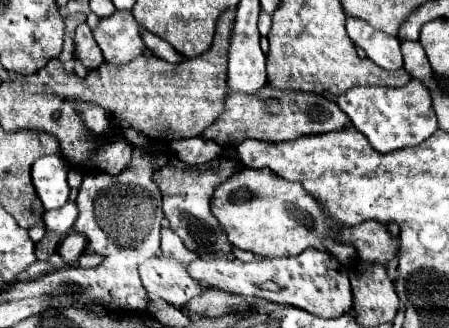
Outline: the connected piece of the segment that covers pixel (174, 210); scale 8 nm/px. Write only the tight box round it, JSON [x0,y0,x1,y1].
[155,150,237,256]

